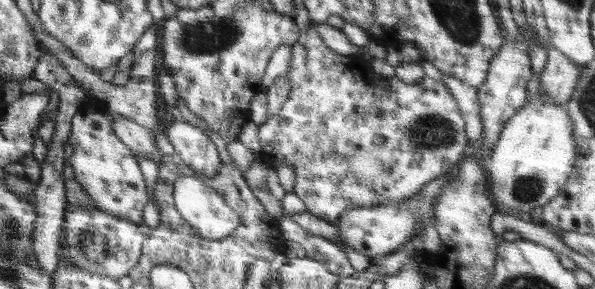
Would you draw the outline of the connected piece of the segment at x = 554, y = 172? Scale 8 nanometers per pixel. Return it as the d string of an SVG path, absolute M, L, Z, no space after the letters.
M535 89L530 93L527 103L509 118L495 142L491 155L484 162L483 168L490 172L492 196L498 212L518 212L527 218L536 217L540 208L551 202L565 189L568 173L575 164L576 143L573 139L573 124L570 115L543 93Z

